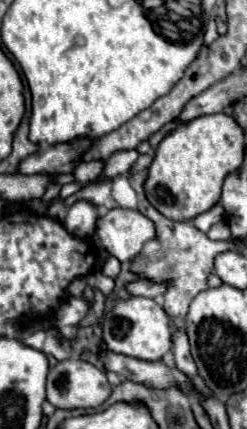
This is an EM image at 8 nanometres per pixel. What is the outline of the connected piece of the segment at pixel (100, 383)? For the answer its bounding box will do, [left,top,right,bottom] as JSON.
[47,358,111,408]

